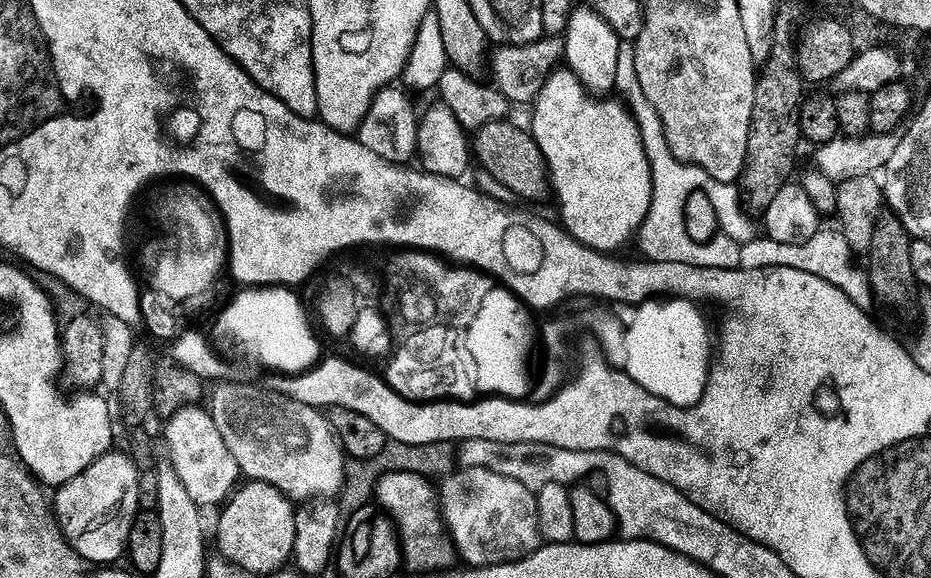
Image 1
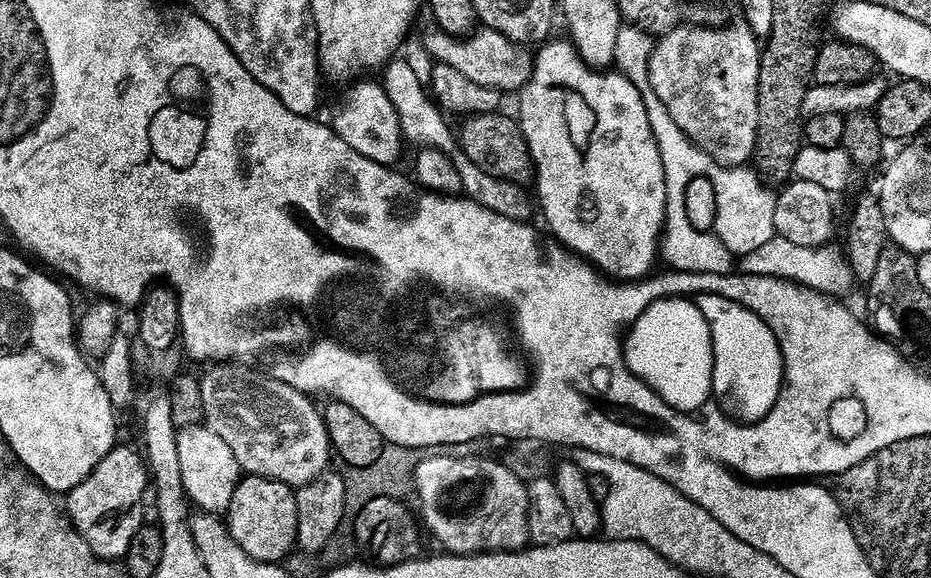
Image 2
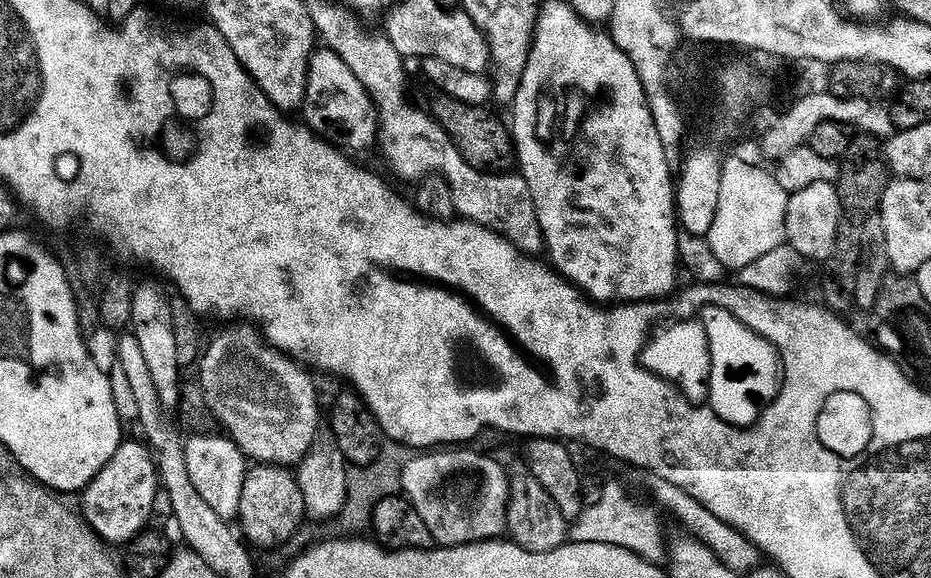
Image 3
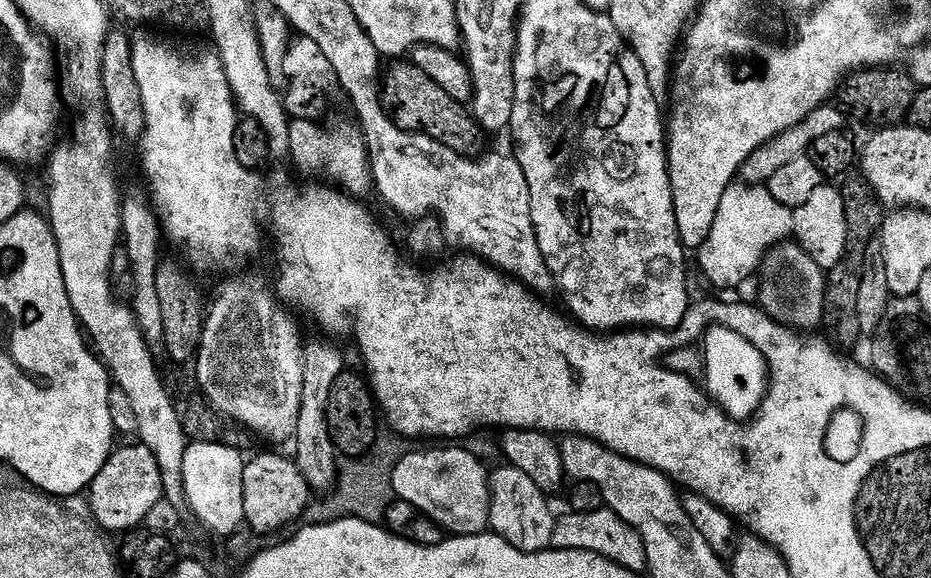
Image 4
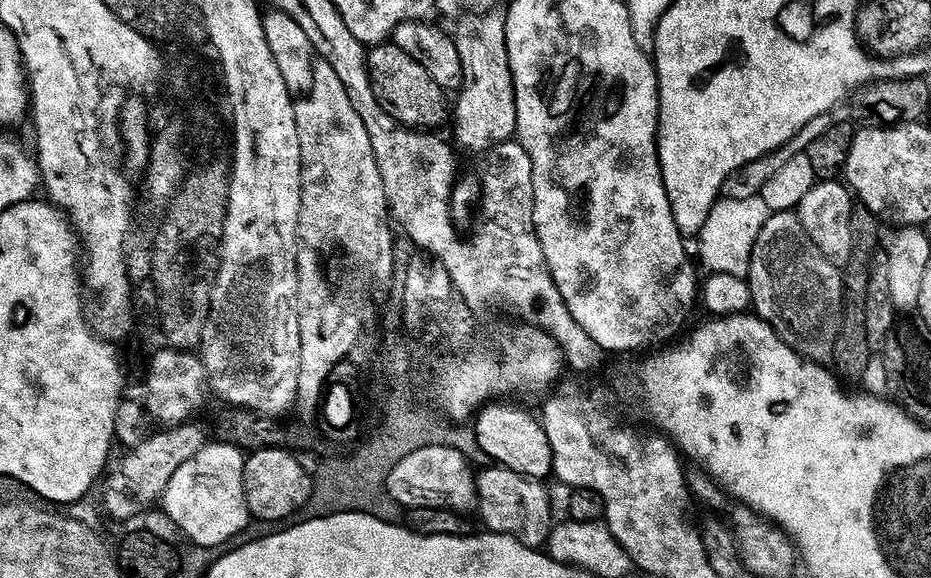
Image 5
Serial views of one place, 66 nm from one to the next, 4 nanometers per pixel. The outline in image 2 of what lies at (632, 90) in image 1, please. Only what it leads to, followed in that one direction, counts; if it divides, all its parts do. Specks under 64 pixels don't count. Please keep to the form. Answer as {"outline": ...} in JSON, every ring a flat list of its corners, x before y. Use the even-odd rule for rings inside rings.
{"outline":[[621,26,618,39,614,42,614,68,621,72,630,82,634,82,634,90,642,98,642,106,646,106,646,118,650,118,650,130,654,134,654,142,658,142,658,154,662,154,662,170,666,178,666,208,664,210,664,230,660,233,658,256,664,260,669,269,678,272,705,272,706,274,729,274,734,268,734,255,716,236,714,231,700,232,690,226,690,218,686,214,686,190,696,176,718,174,721,165,697,147,692,140,678,130,678,122,670,118,666,106,654,94,654,86,650,86,650,54,653,37,640,26]]}

